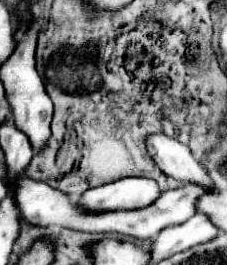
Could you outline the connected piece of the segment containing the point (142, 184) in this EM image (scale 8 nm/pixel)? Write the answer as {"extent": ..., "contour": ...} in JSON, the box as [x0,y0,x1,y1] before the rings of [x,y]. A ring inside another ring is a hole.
{"extent":[81,177,161,211],"contour":[[[125,177],[117,183],[87,189],[81,197],[81,205],[95,211],[119,211],[139,209],[155,203],[161,195],[159,185],[147,177]]]}

